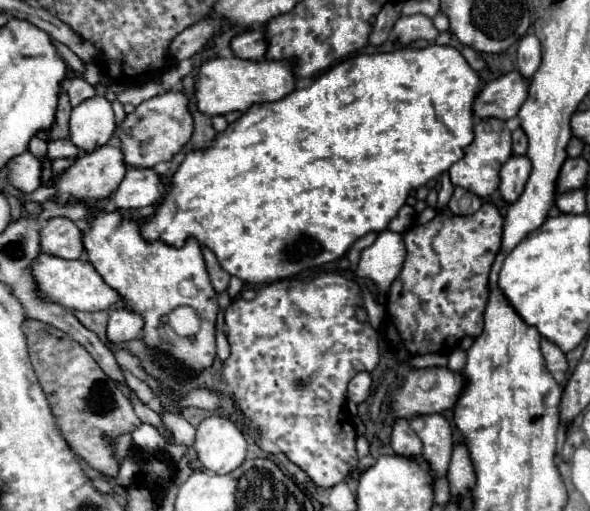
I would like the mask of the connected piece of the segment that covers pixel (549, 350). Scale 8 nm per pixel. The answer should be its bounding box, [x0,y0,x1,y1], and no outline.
[541,338,567,372]

